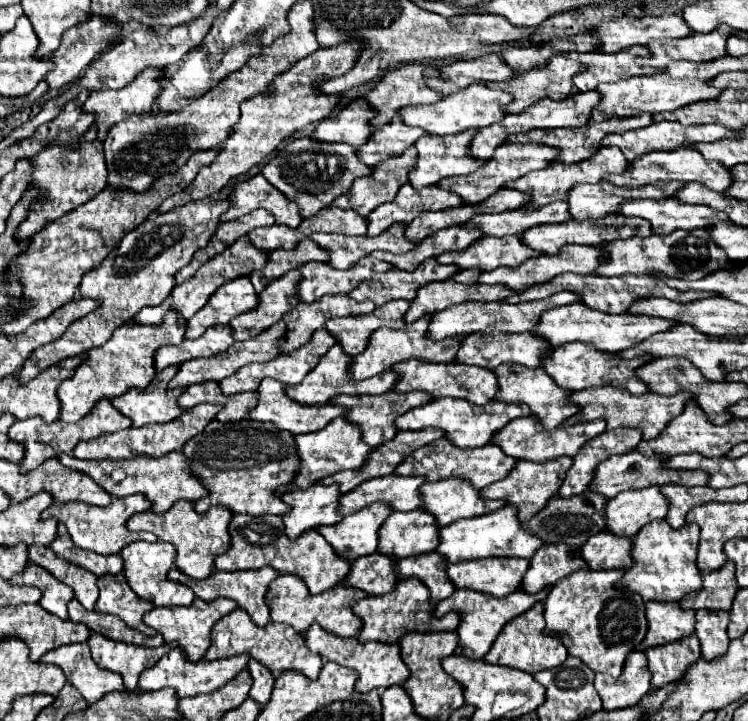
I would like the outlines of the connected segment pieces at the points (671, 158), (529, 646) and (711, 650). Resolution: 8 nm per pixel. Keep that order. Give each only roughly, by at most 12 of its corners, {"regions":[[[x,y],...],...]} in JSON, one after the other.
{"regions":[[[693,148],[647,152],[625,168],[625,186],[657,180],[731,184],[721,162]],[[543,606],[513,618],[483,660],[527,674],[563,664]],[[697,612],[701,658],[729,648],[729,612]]]}

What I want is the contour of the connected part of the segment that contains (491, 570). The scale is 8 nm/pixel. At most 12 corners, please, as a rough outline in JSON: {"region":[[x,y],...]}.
{"region":[[529,560],[449,564],[455,588],[503,598],[521,586]]}

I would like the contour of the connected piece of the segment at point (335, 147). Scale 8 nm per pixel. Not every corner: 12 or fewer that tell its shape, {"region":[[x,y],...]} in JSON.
{"region":[[303,138],[261,174],[311,218],[371,174],[347,144]]}

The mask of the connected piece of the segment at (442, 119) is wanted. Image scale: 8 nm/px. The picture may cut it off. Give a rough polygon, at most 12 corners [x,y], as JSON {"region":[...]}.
{"region":[[471,84],[435,104],[401,108],[409,126],[457,134],[495,124],[511,96]]}

